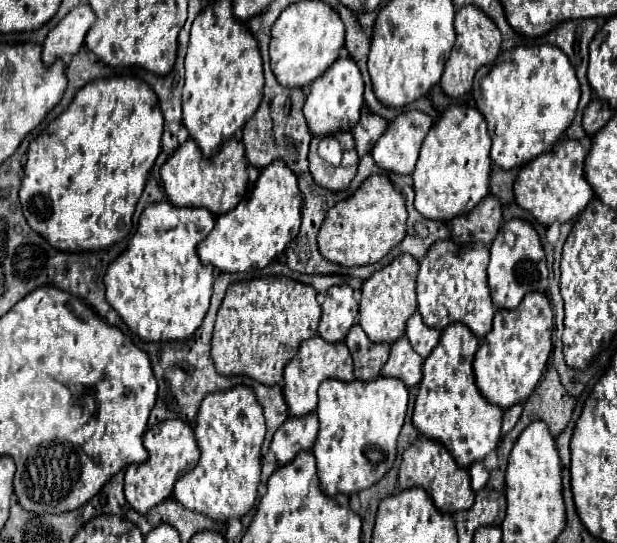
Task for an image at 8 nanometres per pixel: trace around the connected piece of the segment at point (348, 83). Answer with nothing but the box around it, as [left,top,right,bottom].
[304,56,364,136]

